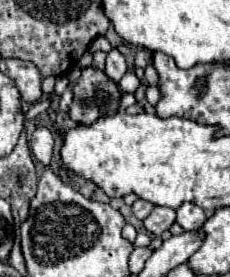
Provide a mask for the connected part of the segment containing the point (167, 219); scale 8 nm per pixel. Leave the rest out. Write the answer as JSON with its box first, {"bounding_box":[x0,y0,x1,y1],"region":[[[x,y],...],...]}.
{"bounding_box":[143,206,175,236],"region":[[[155,206],[153,212],[143,220],[145,228],[155,236],[161,236],[165,230],[169,230],[173,222],[175,222],[175,210],[165,206]]]}

